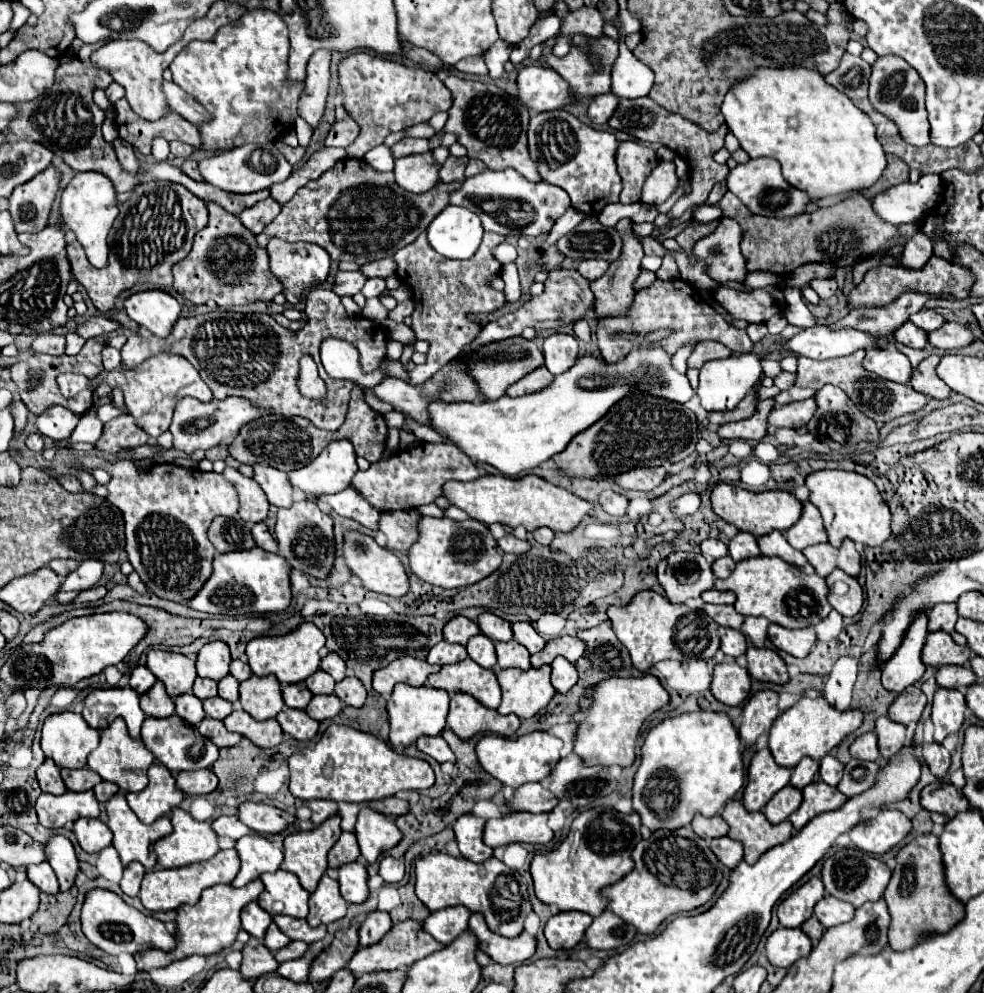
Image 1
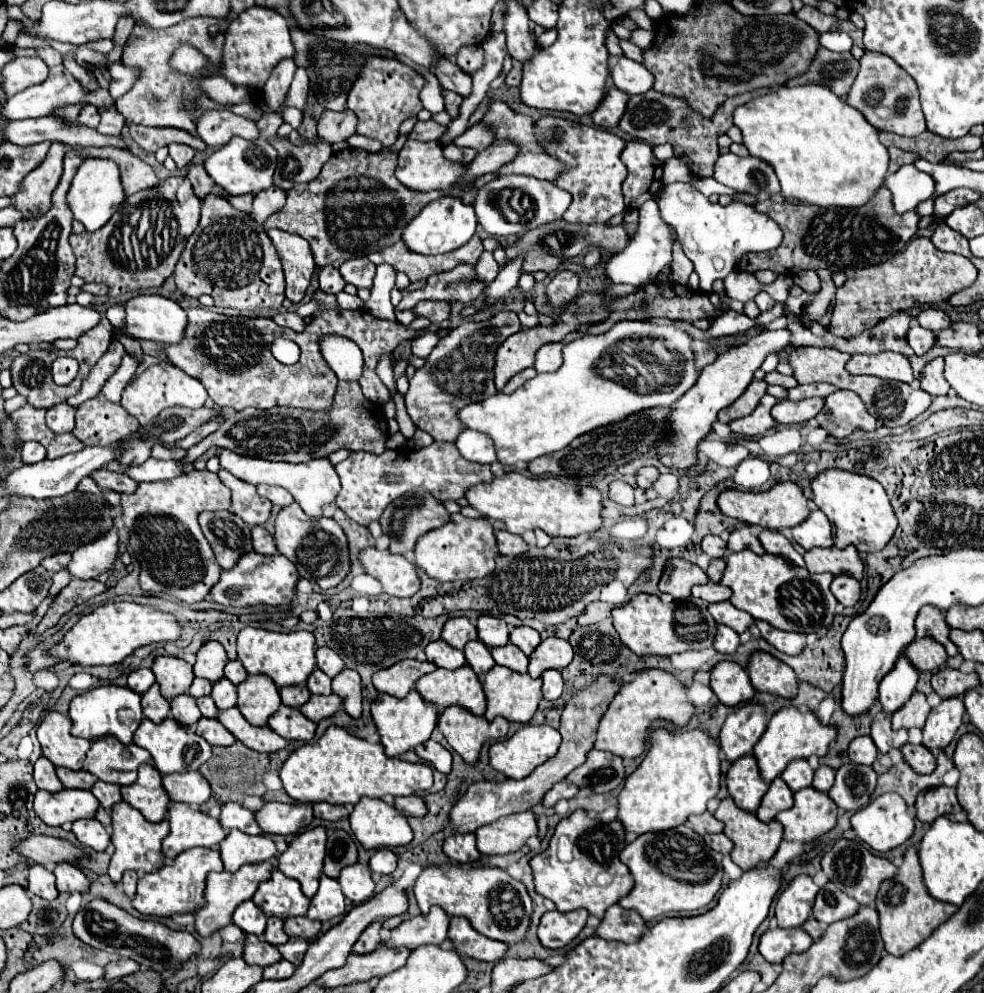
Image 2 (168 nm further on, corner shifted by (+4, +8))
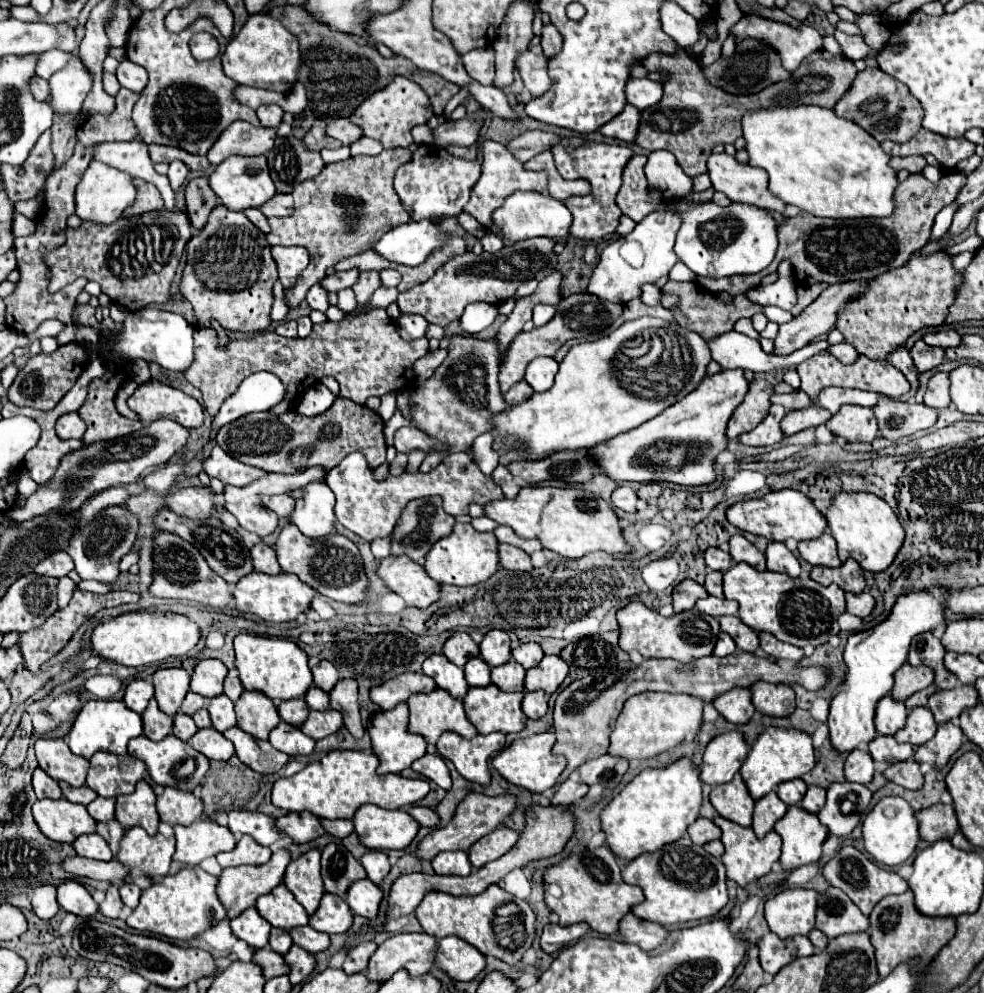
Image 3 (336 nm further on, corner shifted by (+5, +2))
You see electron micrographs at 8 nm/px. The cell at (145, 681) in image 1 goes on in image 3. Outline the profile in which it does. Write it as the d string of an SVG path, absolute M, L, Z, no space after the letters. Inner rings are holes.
M133 680L125 688L123 702L131 710L135 710L135 712L141 714L145 710L145 706L147 706L147 702L149 702L151 696L153 696L153 684L151 682L147 682L147 680Z

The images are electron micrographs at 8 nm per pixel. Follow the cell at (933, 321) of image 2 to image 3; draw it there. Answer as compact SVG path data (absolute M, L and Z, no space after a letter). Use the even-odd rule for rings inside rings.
M949 328L949 330L937 330L937 332L927 332L923 336L923 342L925 344L931 344L931 346L941 346L941 348L949 348L949 346L959 346L961 342L961 336Z

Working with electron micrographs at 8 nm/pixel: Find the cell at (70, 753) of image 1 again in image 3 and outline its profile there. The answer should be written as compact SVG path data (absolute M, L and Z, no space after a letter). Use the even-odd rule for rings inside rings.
M37 738L35 754L39 768L43 768L55 780L65 780L71 786L85 784L89 760L73 754L63 738Z

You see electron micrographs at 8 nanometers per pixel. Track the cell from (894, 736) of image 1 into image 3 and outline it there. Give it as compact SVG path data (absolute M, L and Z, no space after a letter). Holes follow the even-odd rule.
M877 734L873 742L869 742L869 752L875 762L885 762L885 764L913 758L913 746L899 744L893 736L883 736L883 734Z

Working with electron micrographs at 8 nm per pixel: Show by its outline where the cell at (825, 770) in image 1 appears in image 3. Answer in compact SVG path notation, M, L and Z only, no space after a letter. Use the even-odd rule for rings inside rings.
M809 786L809 788L807 788L807 794L805 794L803 802L801 802L801 808L805 808L807 812L817 814L817 812L823 808L825 798L827 798L825 788L819 788L819 786Z

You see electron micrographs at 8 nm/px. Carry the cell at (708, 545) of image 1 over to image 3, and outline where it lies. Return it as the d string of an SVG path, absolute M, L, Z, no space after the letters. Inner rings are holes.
M707 548L705 550L705 562L711 570L719 570L719 572L725 572L735 564L733 558L727 552L719 550L719 548Z

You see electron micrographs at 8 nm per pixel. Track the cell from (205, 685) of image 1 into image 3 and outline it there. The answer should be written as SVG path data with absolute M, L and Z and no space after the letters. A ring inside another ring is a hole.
M189 692L189 694L185 696L183 704L181 704L181 712L185 712L185 714L191 716L191 714L195 714L199 708L203 708L203 704L205 704L205 698L203 698L203 696Z

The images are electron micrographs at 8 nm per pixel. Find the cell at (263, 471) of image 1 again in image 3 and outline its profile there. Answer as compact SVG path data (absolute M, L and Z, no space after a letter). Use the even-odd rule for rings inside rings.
M277 494L277 496L265 496L261 498L265 502L265 506L269 510L273 510L277 516L281 518L289 518L293 508L295 508L295 500L289 494Z

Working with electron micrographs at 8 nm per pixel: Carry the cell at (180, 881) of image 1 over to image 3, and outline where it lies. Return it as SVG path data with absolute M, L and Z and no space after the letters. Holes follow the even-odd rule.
M187 866L177 874L155 880L147 890L143 890L139 906L131 912L131 916L125 922L139 932L189 940L225 918L225 908L215 894L215 886L217 876L205 872L201 866Z

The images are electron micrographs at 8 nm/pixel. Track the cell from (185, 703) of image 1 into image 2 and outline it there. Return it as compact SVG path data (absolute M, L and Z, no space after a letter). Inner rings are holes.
M188 694L174 698L170 704L172 704L172 718L184 726L194 726L202 718L196 706L196 700Z

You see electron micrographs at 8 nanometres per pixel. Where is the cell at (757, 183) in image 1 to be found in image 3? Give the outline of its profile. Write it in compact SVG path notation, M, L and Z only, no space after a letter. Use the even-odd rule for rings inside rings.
M711 154L707 168L713 188L723 192L729 200L753 204L765 210L785 210L785 204L767 190L765 170L739 164L729 154Z

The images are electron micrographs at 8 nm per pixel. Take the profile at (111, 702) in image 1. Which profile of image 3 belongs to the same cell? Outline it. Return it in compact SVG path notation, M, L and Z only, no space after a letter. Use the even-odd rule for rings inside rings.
M87 700L75 716L71 732L67 734L67 744L73 754L83 758L91 758L99 750L111 754L127 754L127 742L141 734L141 716L129 710L121 700Z

